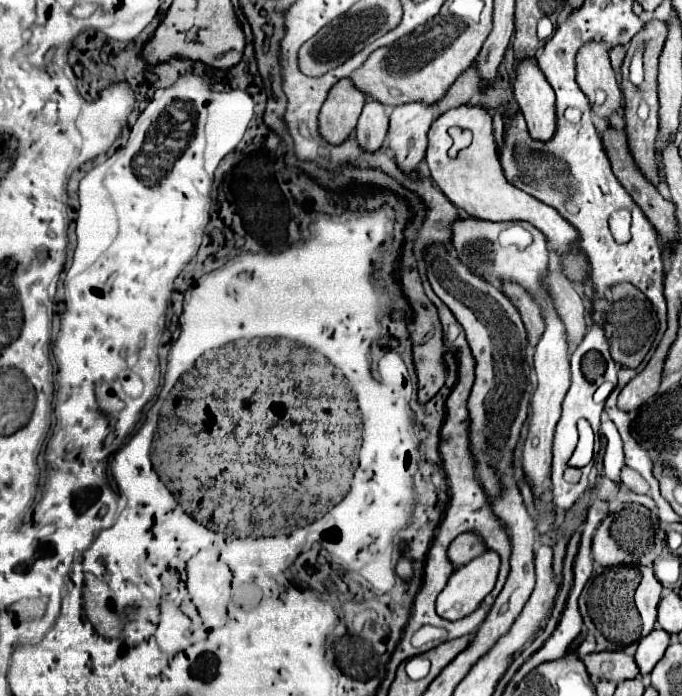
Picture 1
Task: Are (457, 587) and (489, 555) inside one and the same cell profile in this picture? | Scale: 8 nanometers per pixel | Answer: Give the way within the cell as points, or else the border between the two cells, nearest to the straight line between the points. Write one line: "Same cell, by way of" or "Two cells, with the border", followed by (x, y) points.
Same cell, by way of (473, 574)

